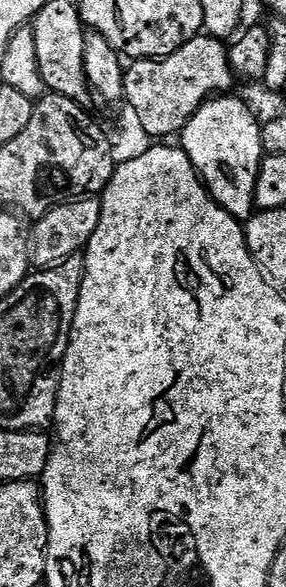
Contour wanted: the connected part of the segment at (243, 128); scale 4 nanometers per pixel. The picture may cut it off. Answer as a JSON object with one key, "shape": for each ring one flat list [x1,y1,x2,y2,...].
{"shape":[[216,95,187,120,181,134,181,147,189,155,208,193,222,209,246,222,256,212,255,188,264,159,261,147,261,121,239,97]]}

